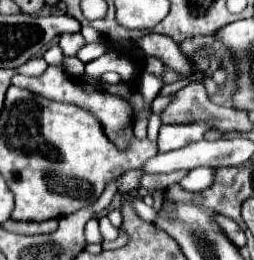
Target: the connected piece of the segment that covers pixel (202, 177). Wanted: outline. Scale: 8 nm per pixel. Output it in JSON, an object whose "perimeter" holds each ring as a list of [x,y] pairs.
{"perimeter":[[[198,167],[192,169],[188,175],[180,181],[180,185],[188,191],[204,191],[214,183],[214,169],[210,167]]]}

